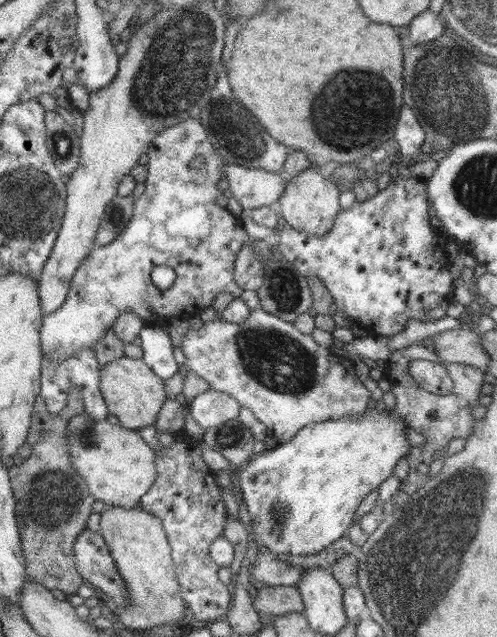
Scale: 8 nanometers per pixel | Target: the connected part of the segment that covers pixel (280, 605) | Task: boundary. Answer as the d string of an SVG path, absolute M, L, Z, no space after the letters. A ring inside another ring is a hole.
M266 586L252 591L253 608L266 621L292 612L302 613L303 599L297 586Z

